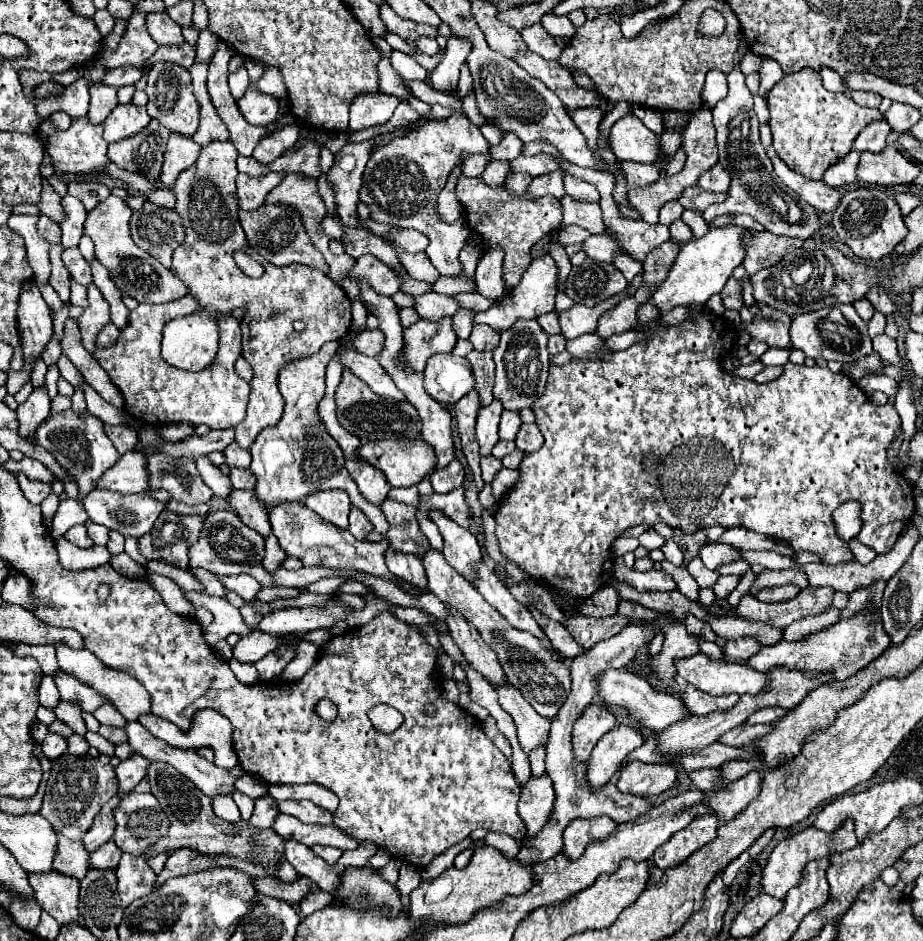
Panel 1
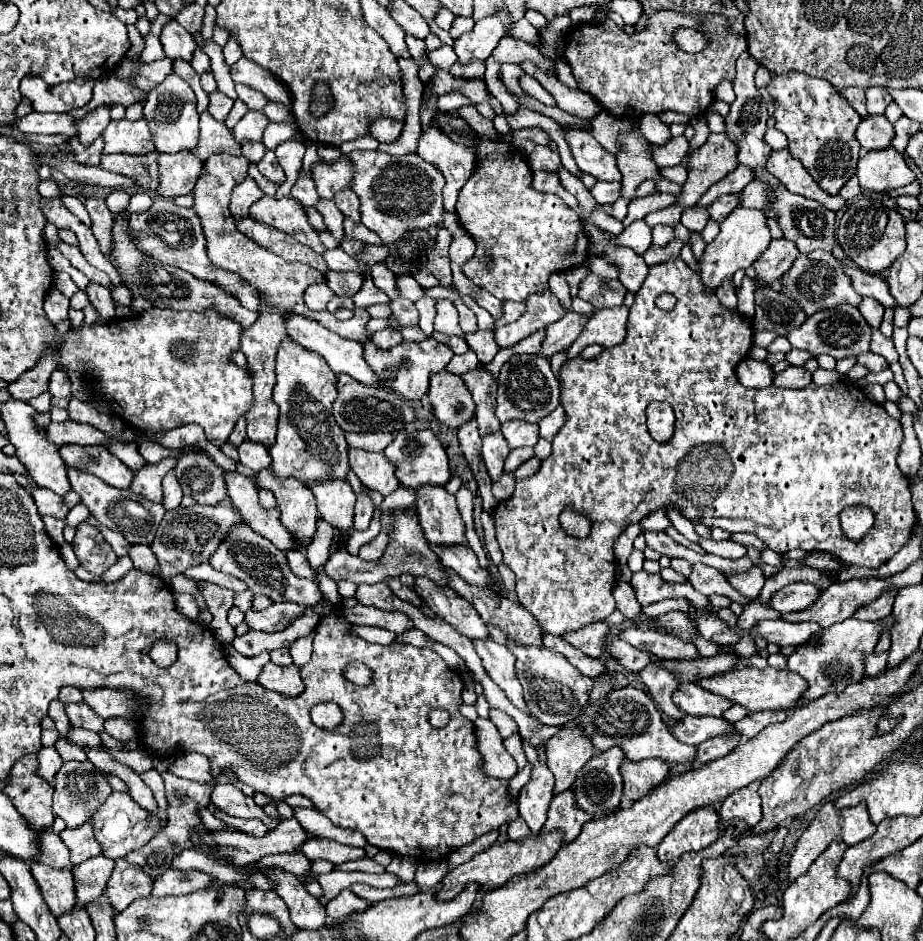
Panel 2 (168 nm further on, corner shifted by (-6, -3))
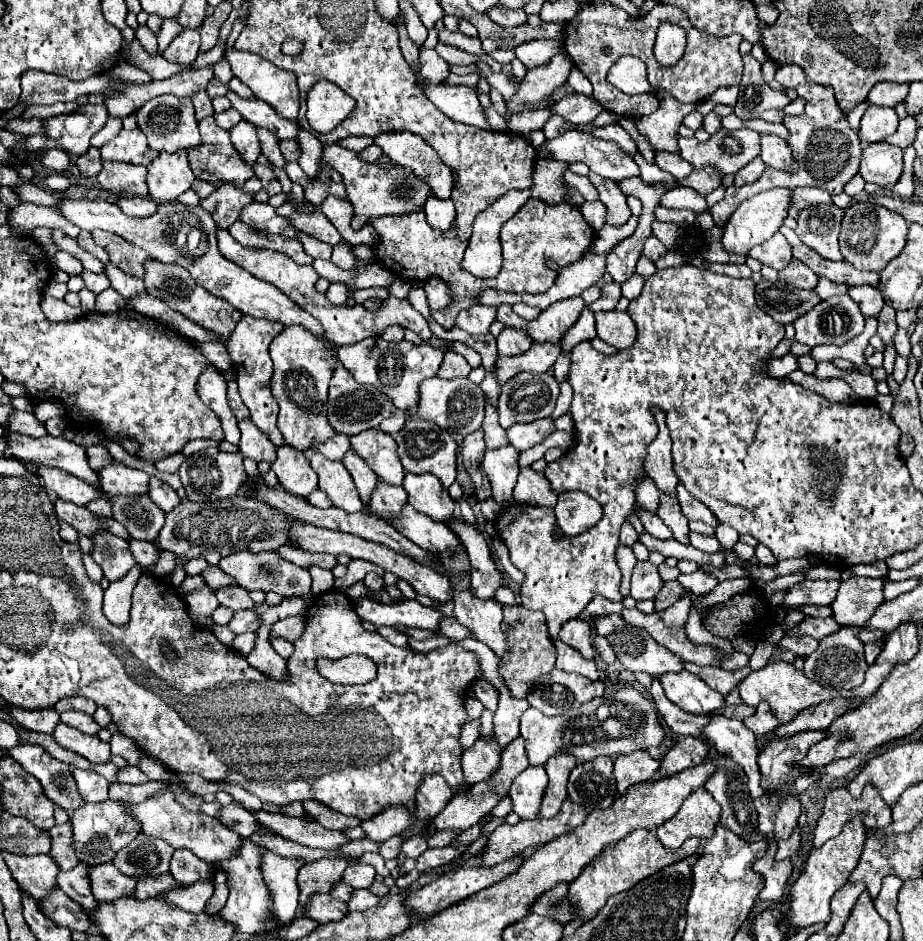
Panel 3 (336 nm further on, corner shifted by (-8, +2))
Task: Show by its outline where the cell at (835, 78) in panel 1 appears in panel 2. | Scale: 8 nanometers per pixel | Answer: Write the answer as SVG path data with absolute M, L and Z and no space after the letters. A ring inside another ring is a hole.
M848 87L844 89L842 93L846 97L846 101L854 107L854 111L860 115L860 117L866 117L868 111L866 111L866 97L864 97L864 91L858 89L858 87Z

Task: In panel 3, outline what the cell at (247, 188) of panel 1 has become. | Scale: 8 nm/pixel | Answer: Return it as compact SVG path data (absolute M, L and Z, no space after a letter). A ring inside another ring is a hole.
M222 184L208 198L200 200L200 206L212 214L220 228L230 228L238 220L242 208L252 200L254 194L236 188L236 184Z

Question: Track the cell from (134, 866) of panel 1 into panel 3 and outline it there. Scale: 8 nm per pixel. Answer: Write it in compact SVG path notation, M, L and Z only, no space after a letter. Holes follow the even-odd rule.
M104 862L90 868L90 882L96 900L108 902L120 896L130 896L138 884L138 876L122 876L114 862Z

